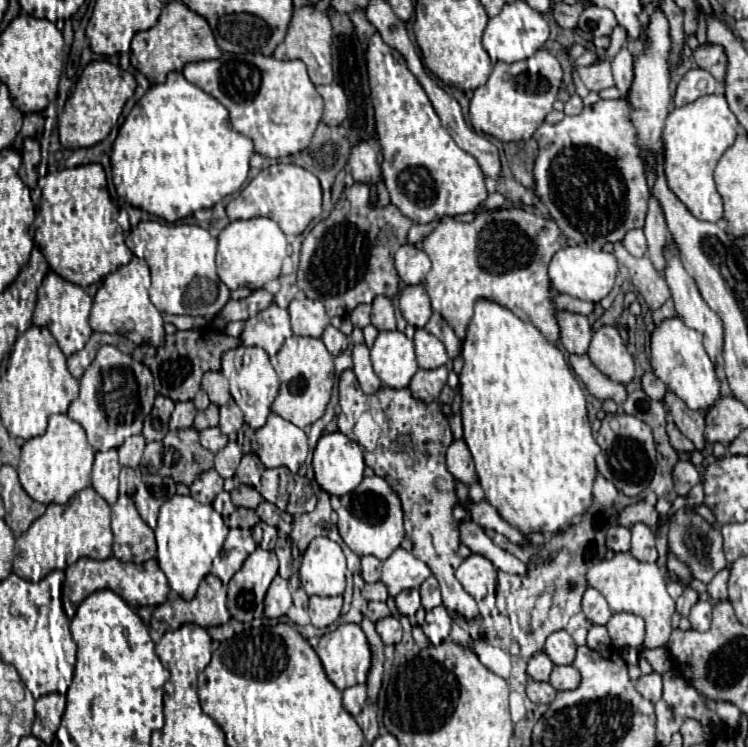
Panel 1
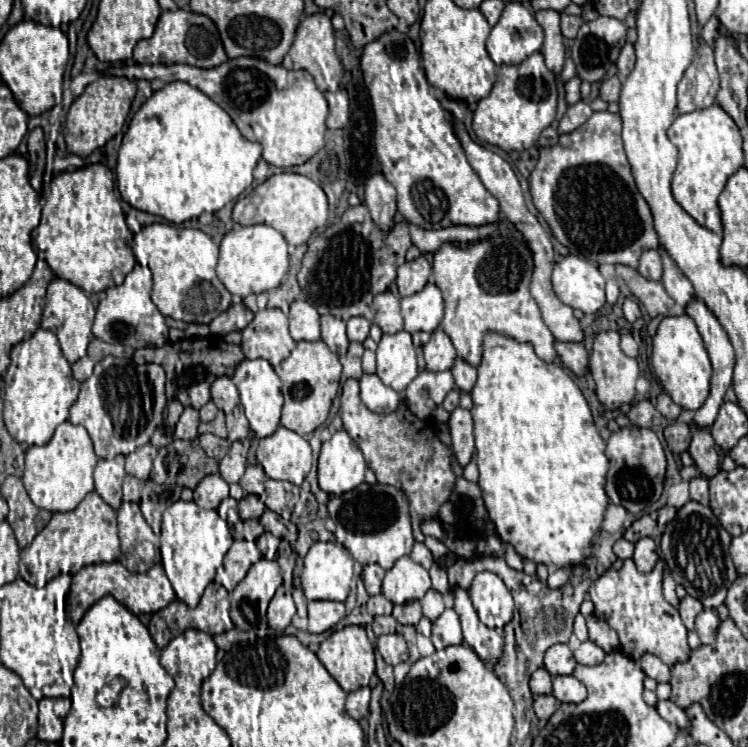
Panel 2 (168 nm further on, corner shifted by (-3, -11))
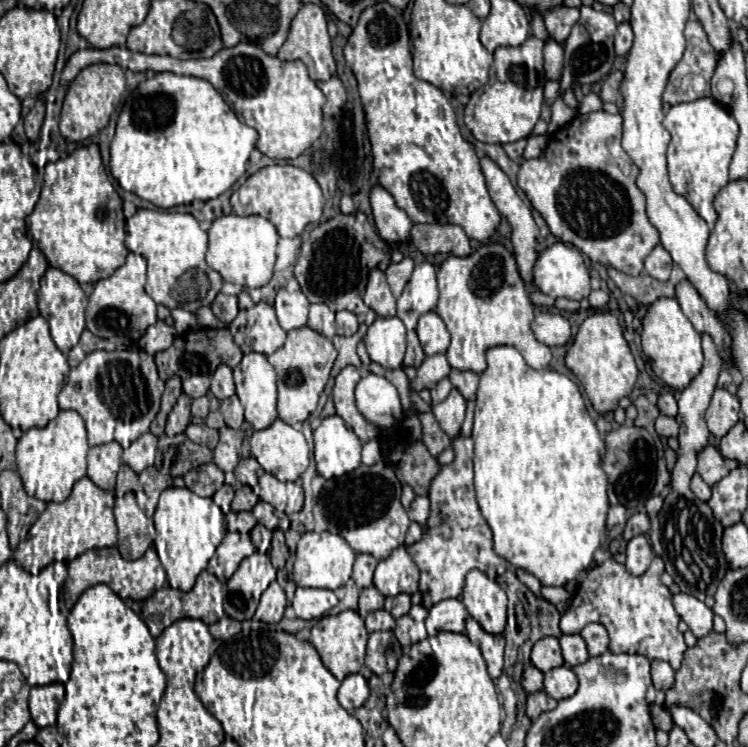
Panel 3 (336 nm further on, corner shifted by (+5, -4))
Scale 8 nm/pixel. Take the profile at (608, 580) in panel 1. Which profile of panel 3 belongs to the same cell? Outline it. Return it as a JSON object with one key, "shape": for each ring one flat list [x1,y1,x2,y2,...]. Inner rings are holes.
{"shape":[[660,557,652,559,648,573,634,577,628,573,626,565,606,559,584,575,580,589,572,597,570,609,560,619,562,633,580,633,588,623,602,623,610,635,612,653,640,653,644,657,662,659,678,669,684,651,684,635,678,631,678,613,670,603,670,591,662,585,660,575,664,573,664,561]]}

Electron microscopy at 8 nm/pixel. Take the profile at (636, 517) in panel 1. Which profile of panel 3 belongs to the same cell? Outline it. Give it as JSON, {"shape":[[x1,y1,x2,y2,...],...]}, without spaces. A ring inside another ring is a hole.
{"shape":[[644,511,634,513,634,515,628,519,626,527,624,527,624,539,626,539,626,541,630,541,634,535,646,535,646,533,648,533,648,529,650,529,648,515,646,515]]}

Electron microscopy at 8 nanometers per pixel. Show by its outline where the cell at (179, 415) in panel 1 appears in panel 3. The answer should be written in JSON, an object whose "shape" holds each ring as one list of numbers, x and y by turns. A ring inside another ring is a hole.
{"shape":[[182,393,178,397,174,409,168,415,168,423,166,423,166,435,168,437,184,433,184,429,190,425,190,419,192,419,192,415,190,415,190,403,192,403,192,399,188,395]]}

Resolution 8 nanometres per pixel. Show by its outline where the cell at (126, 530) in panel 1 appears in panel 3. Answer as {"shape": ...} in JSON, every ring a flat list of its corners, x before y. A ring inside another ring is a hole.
{"shape":[[134,493,116,497,114,517,118,525,116,549,126,561,140,559,146,553,146,549,152,545,152,539,148,535,148,519,144,511,136,505]]}

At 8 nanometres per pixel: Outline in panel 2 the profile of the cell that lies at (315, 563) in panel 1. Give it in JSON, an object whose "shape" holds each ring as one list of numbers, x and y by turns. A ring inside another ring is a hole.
{"shape":[[314,542,304,558,302,590,308,600,344,602,354,576,354,558,336,542]]}

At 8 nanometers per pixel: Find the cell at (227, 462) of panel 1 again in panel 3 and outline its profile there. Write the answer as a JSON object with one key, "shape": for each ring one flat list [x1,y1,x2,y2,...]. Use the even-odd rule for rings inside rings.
{"shape":[[224,429,220,433,220,443,214,449,214,463,224,471,234,471,238,465,238,445,240,445,240,435,234,429]]}

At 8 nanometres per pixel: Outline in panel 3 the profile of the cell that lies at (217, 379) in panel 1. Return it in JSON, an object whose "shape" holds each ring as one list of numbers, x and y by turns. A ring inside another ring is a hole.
{"shape":[[220,365,212,377,212,385,210,385,210,393,216,399,228,399,234,395,234,379,232,379,232,369,226,365]]}

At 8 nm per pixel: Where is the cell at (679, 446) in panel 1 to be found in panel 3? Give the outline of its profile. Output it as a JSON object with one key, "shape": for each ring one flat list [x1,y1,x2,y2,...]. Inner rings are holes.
{"shape":[[660,415,656,419,656,433,660,437,678,437,678,421,668,415]]}

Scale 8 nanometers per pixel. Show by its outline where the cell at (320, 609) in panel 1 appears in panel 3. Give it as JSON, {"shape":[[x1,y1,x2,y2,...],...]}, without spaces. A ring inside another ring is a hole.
{"shape":[[296,589,292,607,300,619,320,619,338,603,338,595,330,589]]}

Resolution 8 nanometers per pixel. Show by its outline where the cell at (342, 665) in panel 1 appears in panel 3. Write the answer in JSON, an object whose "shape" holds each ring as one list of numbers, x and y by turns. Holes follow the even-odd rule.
{"shape":[[342,611,338,615,326,615,322,617,314,627,310,635,310,643,316,647,324,667,338,679,344,681,348,675,358,673,364,665,366,657,366,641,368,641,368,631,364,627,364,621,356,611]]}

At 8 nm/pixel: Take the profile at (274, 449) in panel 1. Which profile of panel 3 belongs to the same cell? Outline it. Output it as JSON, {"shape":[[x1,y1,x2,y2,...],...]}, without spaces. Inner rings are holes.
{"shape":[[282,419,262,431,254,431,250,452,266,473,280,481,296,481,306,471,310,455,304,435]]}

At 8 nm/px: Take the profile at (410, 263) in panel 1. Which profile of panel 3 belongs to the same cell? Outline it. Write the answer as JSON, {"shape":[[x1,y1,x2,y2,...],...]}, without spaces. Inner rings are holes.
{"shape":[[404,257,400,263,390,263,388,265,386,279,388,279,388,285,394,293,394,297,400,297,400,293,406,287,412,271,414,271,414,261,410,257]]}

